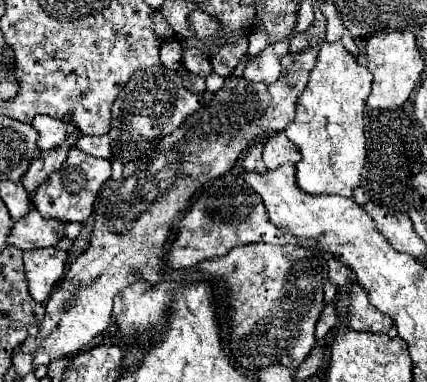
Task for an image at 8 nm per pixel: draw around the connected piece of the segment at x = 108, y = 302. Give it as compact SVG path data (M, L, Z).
M316 16L314 24L302 32L296 34L290 40L290 52L302 52L302 56L296 60L296 64L288 70L286 78L278 78L274 84L254 84L244 78L228 76L224 86L212 96L212 100L204 106L206 110L196 110L186 118L182 126L178 126L170 136L164 136L160 144L142 160L128 162L124 166L124 174L120 180L108 180L98 192L96 200L96 216L94 216L94 230L90 238L90 246L84 254L76 258L76 262L66 270L62 280L58 282L58 288L54 296L48 298L46 304L46 316L38 324L38 334L28 336L20 350L34 354L34 364L48 366L52 360L60 356L72 356L82 346L86 346L96 334L106 330L112 318L112 300L114 296L124 290L130 284L130 276L134 272L140 272L142 278L148 284L160 282L160 264L166 250L166 242L170 238L172 228L180 222L180 214L190 204L190 198L194 192L208 180L218 178L232 170L236 160L252 146L252 144L264 144L272 134L278 134L286 128L288 122L292 122L296 96L302 92L310 68L314 66L316 58L312 52L324 42L326 36L326 24L324 16Z

